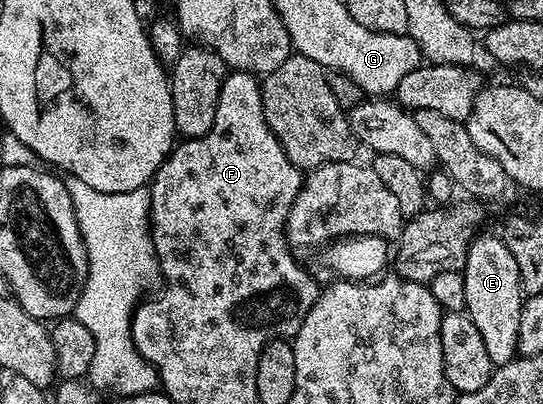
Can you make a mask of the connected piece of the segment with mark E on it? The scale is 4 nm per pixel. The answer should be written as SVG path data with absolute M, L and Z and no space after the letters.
M478 235L470 242L462 274L466 315L479 329L488 358L496 367L505 366L517 354L519 313L525 299L515 258L498 235Z

